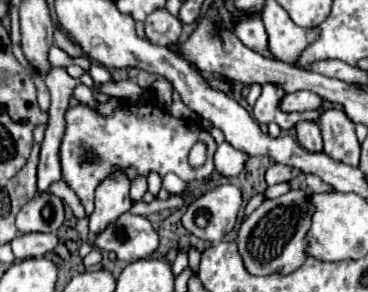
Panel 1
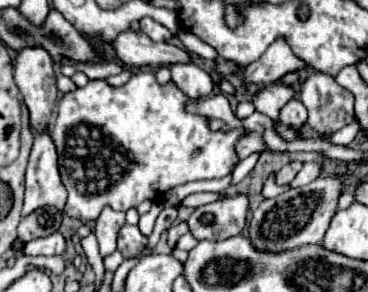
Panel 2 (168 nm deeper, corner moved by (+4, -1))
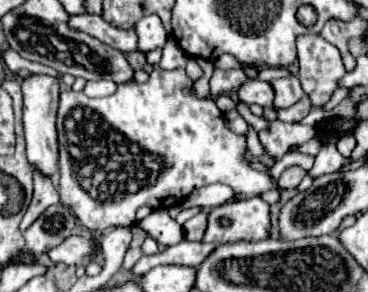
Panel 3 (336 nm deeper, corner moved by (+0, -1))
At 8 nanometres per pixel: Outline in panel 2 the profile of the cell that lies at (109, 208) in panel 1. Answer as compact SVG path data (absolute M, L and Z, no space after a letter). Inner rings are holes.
M104 206L102 214L94 222L94 234L100 244L100 254L108 256L116 250L116 236L124 224L124 212L116 212L110 206Z

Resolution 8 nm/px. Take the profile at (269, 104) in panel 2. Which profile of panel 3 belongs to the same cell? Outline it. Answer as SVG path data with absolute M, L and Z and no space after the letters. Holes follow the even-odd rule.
M248 78L238 88L238 98L246 104L260 104L262 108L272 108L274 104L274 90L270 90L268 82L262 82L258 78Z

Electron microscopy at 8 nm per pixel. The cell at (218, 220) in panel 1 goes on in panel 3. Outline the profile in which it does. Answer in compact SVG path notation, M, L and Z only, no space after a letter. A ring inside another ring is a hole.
M262 198L252 200L234 200L228 204L222 204L210 212L208 218L208 230L202 238L202 242L238 242L238 240L264 240L270 234L270 206Z

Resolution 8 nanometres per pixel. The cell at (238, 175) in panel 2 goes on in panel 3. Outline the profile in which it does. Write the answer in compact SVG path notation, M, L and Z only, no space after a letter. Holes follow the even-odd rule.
M211 184L194 190L186 202L182 202L182 208L192 208L192 206L204 206L204 208L216 208L222 204L228 204L234 200L234 192L230 186L224 184Z

